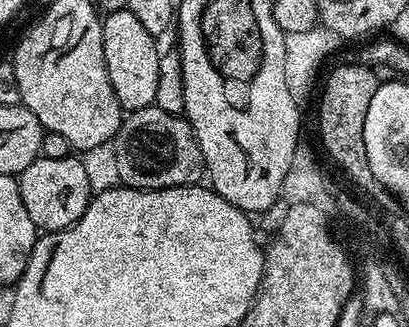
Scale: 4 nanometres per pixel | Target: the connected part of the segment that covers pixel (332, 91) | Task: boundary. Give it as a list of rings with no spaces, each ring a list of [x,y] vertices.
[[[348,61],[338,67],[330,68],[331,82],[328,83],[327,95],[324,95],[323,134],[331,154],[343,163],[347,171],[355,178],[366,181],[367,186],[375,188],[373,169],[369,169],[369,157],[365,157],[365,113],[369,113],[369,101],[373,101],[373,93],[377,93],[381,79],[377,77],[376,68],[366,67],[354,61]]]

